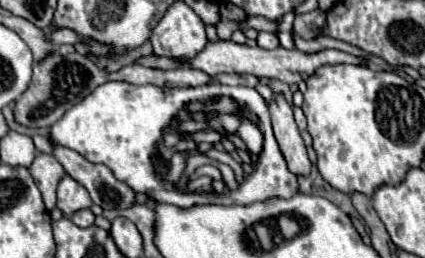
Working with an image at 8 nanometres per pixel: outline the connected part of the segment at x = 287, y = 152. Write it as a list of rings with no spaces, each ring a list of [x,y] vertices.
[[[279,95],[275,103],[269,103],[269,111],[273,121],[273,133],[287,161],[289,171],[295,173],[297,177],[307,177],[311,171],[311,163],[307,157],[307,149],[303,145],[303,139],[297,131],[291,105]]]

